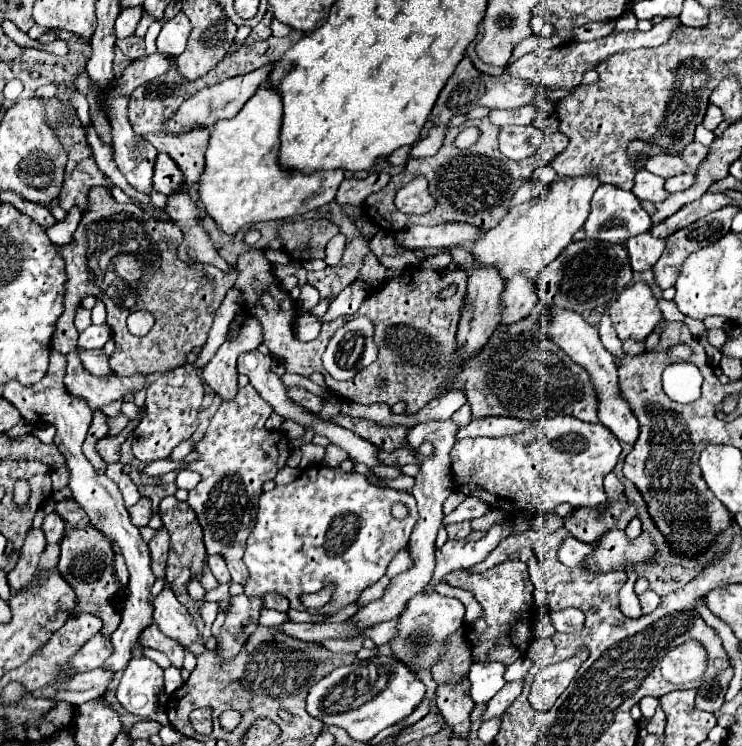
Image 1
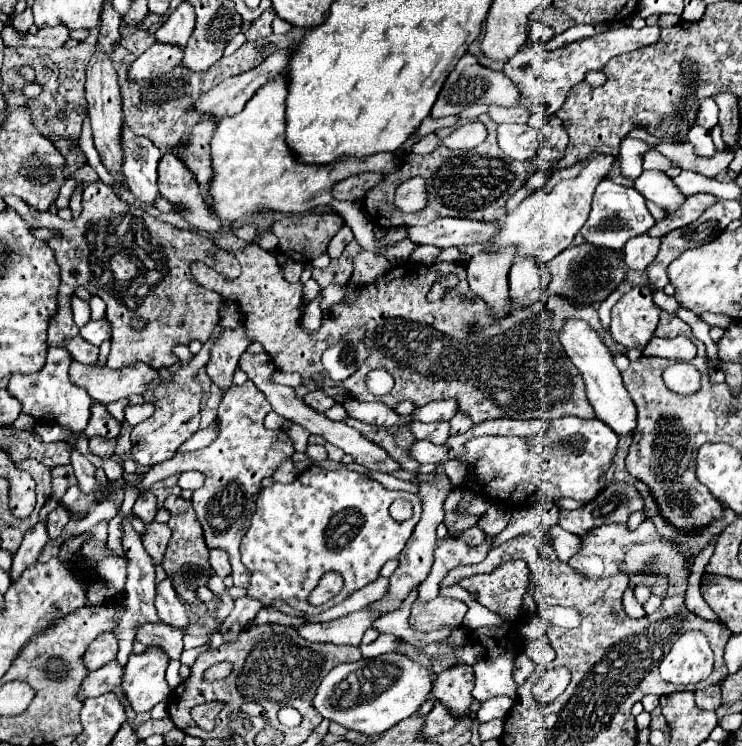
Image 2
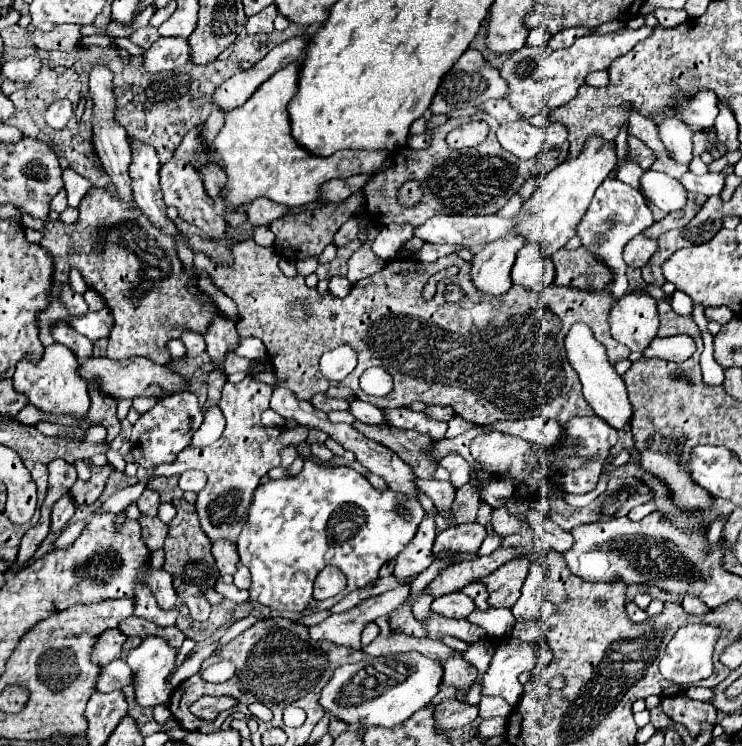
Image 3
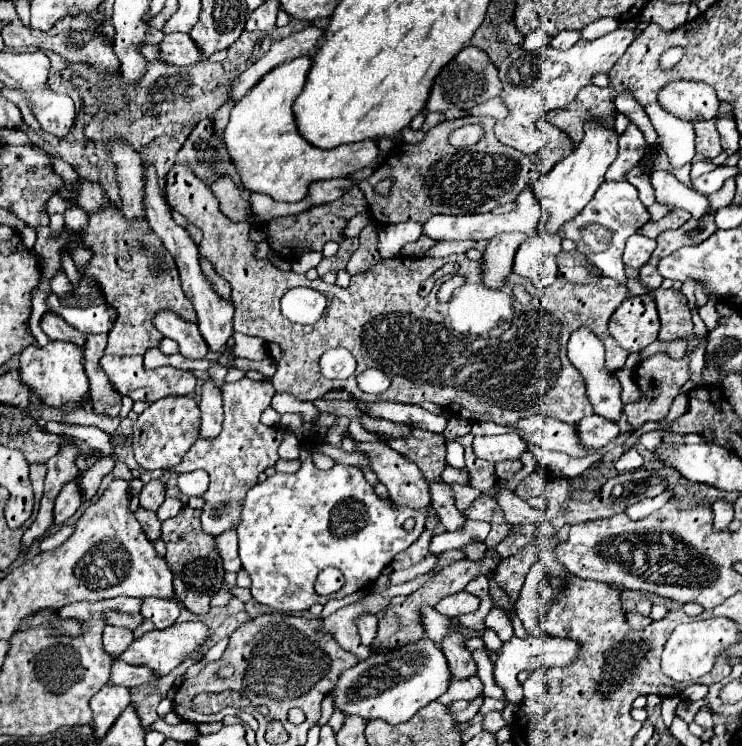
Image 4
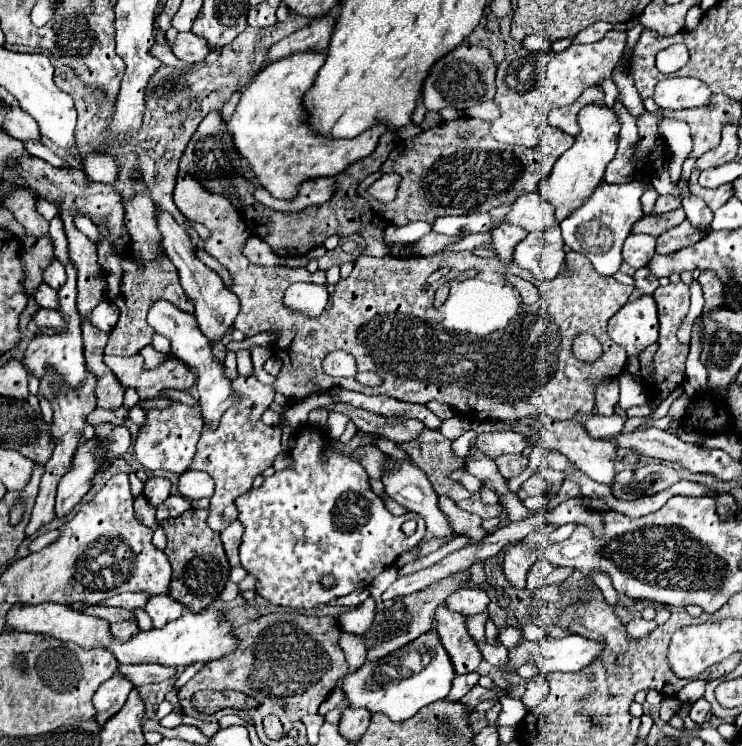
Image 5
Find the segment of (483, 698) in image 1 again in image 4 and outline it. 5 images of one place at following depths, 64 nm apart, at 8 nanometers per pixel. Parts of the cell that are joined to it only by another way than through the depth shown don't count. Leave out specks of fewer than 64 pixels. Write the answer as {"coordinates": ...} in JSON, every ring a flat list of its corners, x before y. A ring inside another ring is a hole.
{"coordinates":[[512,636,508,642,502,644,498,658,494,662,494,682,504,690,504,696,508,702,518,704,520,702,520,682,518,682,518,674,522,670,534,670,534,668,554,668,554,666,568,666,576,660,578,654,578,644,574,640,560,640,560,638,550,638,550,636,538,636,538,638,526,638,520,640,516,636]]}

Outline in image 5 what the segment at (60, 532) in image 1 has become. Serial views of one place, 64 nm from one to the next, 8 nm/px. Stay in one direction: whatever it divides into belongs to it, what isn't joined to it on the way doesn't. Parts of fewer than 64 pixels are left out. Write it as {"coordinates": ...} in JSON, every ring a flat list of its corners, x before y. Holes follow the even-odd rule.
{"coordinates":[[98,424,96,426,96,438,86,440,84,444,78,446,74,460,72,460,72,470,60,480,58,484,58,494,56,494,56,516,66,516,74,510,74,506,82,500,82,496,92,488,92,480,98,474,98,470,106,464,112,462,112,458,120,458,132,444,132,436,128,428,124,426,112,426,112,424]]}

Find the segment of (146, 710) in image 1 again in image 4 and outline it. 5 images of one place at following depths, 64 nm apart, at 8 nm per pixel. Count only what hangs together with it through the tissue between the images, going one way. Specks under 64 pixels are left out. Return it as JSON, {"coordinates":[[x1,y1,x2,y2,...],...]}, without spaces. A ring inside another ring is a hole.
{"coordinates":[[190,620,190,622,184,622,184,624,174,624,166,630,152,630,152,632,146,632,140,640,132,642,130,648,126,652,122,652,120,658,126,660,132,666,146,666,152,672,156,672,156,678,162,678,172,668,176,668,188,654,200,652,198,648,206,640,206,630,208,628,202,624,202,620]]}

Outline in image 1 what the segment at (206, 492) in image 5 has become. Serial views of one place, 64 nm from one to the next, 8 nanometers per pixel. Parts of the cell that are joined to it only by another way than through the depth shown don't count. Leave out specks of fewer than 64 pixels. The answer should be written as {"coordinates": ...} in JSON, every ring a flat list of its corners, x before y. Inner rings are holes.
{"coordinates":[[184,468,184,470,176,476,176,486,178,486,178,488,184,488,184,490,196,488,198,482,200,482,200,474,198,474,198,472,192,472,192,470,188,470,188,468]]}

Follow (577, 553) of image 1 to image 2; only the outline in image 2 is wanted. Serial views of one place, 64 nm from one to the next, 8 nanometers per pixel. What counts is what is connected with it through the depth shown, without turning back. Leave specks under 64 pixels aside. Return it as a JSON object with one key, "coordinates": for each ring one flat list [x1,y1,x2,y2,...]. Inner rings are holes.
{"coordinates":[[554,526,550,530,550,536,552,536,552,544,556,548,556,554,562,562,568,562,580,550,580,538,576,534,566,532,560,526]]}

